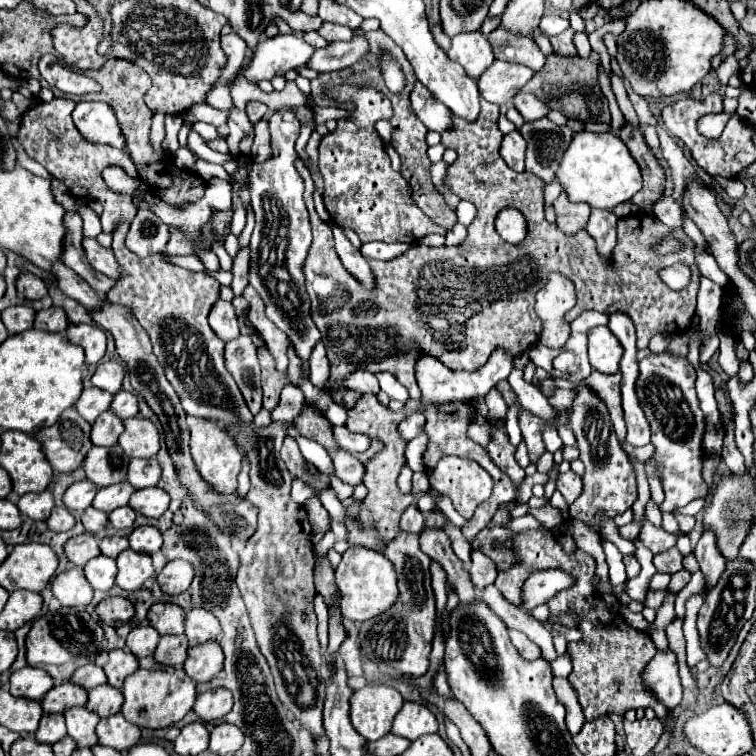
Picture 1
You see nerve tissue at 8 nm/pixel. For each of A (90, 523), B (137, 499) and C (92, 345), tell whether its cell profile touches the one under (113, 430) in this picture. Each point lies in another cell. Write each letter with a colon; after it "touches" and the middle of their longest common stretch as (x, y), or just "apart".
A: apart
B: apart
C: apart

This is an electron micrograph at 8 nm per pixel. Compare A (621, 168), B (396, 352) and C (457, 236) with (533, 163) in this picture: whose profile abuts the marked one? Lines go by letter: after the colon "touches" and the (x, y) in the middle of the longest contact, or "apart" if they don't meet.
A: touches (560, 157)
B: touches (536, 175)
C: apart

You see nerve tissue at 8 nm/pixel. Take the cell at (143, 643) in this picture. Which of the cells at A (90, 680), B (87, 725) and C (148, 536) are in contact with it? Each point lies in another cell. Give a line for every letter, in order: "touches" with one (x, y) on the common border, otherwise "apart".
A: apart
B: apart
C: apart

